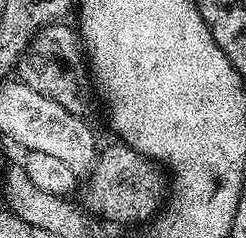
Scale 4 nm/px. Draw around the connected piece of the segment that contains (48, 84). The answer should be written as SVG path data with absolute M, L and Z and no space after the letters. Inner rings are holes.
M57 22L40 28L19 63L17 75L25 85L29 85L29 89L45 93L45 97L57 101L57 105L65 105L69 113L83 115L87 107L89 64L85 58L83 40L74 26L67 26L66 22Z

